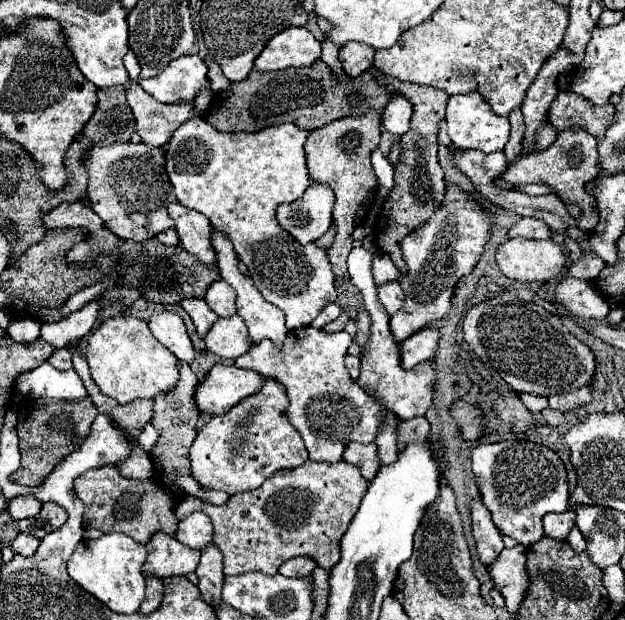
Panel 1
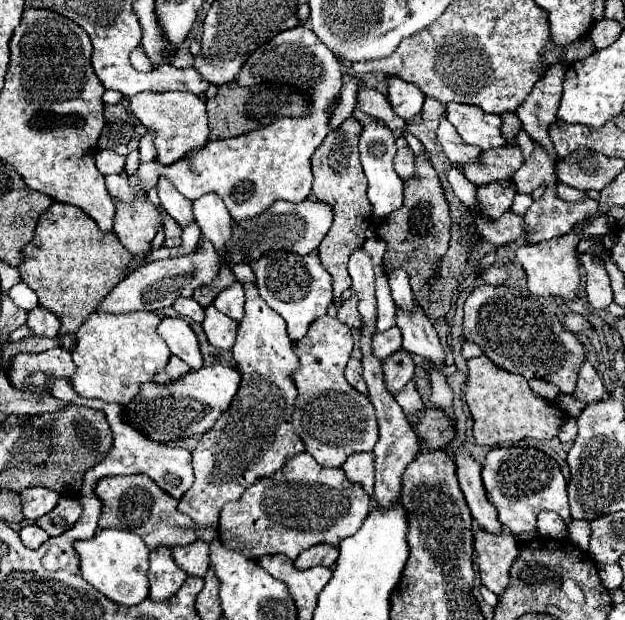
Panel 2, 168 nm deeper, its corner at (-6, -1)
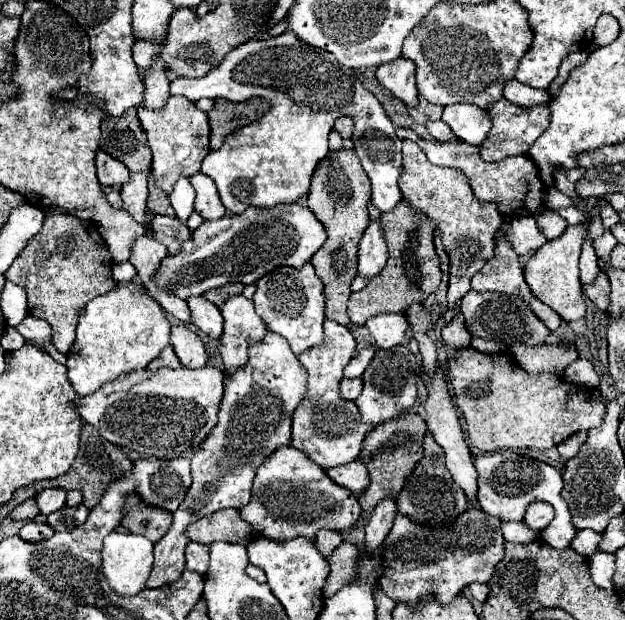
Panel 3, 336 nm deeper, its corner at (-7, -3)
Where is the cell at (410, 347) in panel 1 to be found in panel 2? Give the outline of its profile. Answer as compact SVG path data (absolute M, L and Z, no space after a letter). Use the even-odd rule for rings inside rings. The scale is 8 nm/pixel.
M405 349L395 351L393 355L381 361L381 369L385 375L385 387L389 393L399 393L413 379L413 359Z

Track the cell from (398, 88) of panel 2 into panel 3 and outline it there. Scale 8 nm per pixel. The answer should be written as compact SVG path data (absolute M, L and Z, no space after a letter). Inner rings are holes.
M396 59L396 63L384 63L376 71L376 79L404 105L418 107L418 89L414 81L414 63L410 59Z

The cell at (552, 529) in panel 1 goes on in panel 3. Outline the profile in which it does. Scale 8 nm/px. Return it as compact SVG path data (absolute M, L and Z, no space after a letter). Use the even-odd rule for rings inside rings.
M532 503L532 507L528 507L524 515L524 523L534 531L546 529L552 523L552 519L554 519L554 511L552 507L548 507L548 503Z

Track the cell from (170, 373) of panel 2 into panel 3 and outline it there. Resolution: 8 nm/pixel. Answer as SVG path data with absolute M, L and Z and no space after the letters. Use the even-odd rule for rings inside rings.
M166 347L166 349L160 353L160 357L156 357L156 359L148 365L150 371L158 371L160 367L170 367L170 369L182 367L182 363L178 361L178 357L176 357L176 353L174 353L172 347Z

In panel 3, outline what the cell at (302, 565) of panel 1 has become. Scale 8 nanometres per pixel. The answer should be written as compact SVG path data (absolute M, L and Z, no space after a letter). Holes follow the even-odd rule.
M318 531L314 543L316 543L318 553L320 553L324 559L330 559L330 555L334 553L334 549L342 543L342 537L340 537L340 533L336 533L336 531Z

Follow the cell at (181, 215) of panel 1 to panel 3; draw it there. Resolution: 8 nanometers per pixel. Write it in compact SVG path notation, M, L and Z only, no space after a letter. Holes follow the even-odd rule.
M168 97L166 105L162 109L146 109L144 105L136 107L138 119L142 123L142 129L148 135L148 145L154 153L152 157L152 169L150 177L154 183L164 189L164 193L172 193L172 187L178 177L192 177L200 171L202 159L208 155L210 145L210 125L204 111L200 111L192 101L184 97Z

